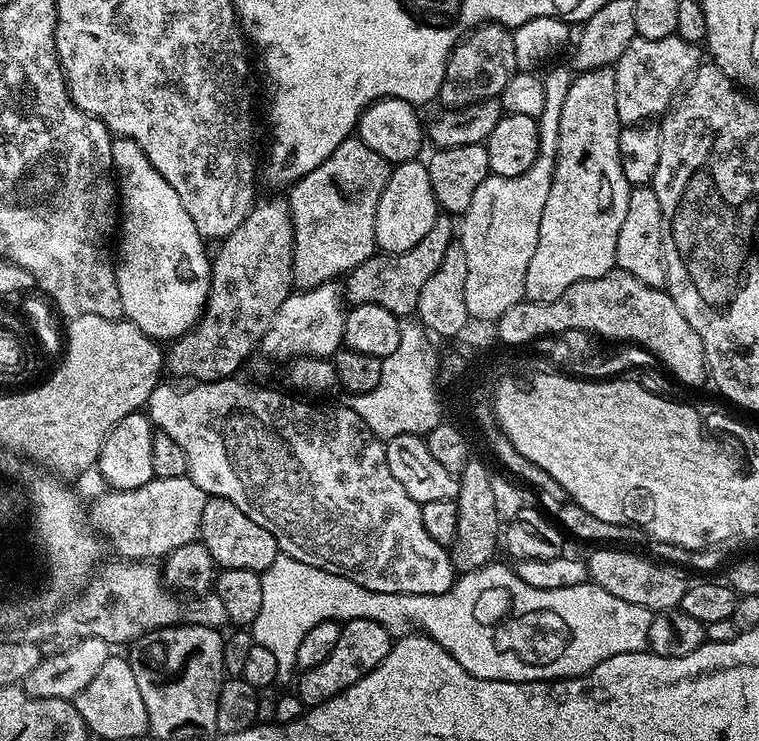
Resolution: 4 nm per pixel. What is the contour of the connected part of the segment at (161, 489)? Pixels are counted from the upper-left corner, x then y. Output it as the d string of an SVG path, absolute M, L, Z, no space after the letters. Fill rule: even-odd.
M188 475L166 479L156 476L135 490L120 492L108 490L105 493L94 502L93 527L99 535L104 534L112 540L121 559L130 562L158 560L167 557L174 549L193 543L199 535L202 510L205 509L205 502L208 499L208 495L200 490Z

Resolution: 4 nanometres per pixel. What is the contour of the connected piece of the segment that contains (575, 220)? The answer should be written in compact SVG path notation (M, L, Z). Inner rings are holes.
M615 67L595 68L573 75L570 90L566 90L566 102L562 102L562 118L558 118L558 142L556 165L550 182L550 195L546 198L546 210L542 210L542 222L538 226L538 246L530 266L526 266L524 294L527 299L541 304L554 302L574 282L590 278L602 278L602 274L616 268L618 230L626 218L626 202L630 185L622 174L622 162L618 154L618 138L621 130L618 118L618 94L616 93Z

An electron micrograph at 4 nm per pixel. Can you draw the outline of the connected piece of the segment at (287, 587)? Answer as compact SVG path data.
M280 554L260 578L262 606L258 610L258 618L254 618L250 625L252 638L255 644L266 646L266 650L274 654L280 678L297 671L298 646L306 630L327 620L347 622L366 618L370 622L378 622L396 638L411 633L413 629L419 630L445 648L454 662L462 666L462 670L474 674L474 678L479 680L567 680L588 675L594 666L598 666L598 662L606 662L606 658L614 658L614 654L647 649L650 622L654 615L649 608L634 606L634 602L622 602L622 598L614 598L614 594L591 582L566 586L562 590L538 590L534 586L526 586L526 582L522 582L511 567L496 563L489 562L483 568L463 573L452 588L442 594L386 594L366 590L366 586L358 586L358 582L350 578L330 574L318 566Z

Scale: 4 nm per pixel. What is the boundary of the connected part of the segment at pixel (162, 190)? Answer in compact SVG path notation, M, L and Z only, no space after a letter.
M113 139L112 167L118 181L118 196L122 201L122 215L118 220L118 255L116 281L118 294L122 294L124 316L157 342L171 342L189 332L204 313L204 303L208 300L212 262L210 252L204 249L205 237L194 226L182 198L174 191L174 186L154 170L146 154L133 140Z

